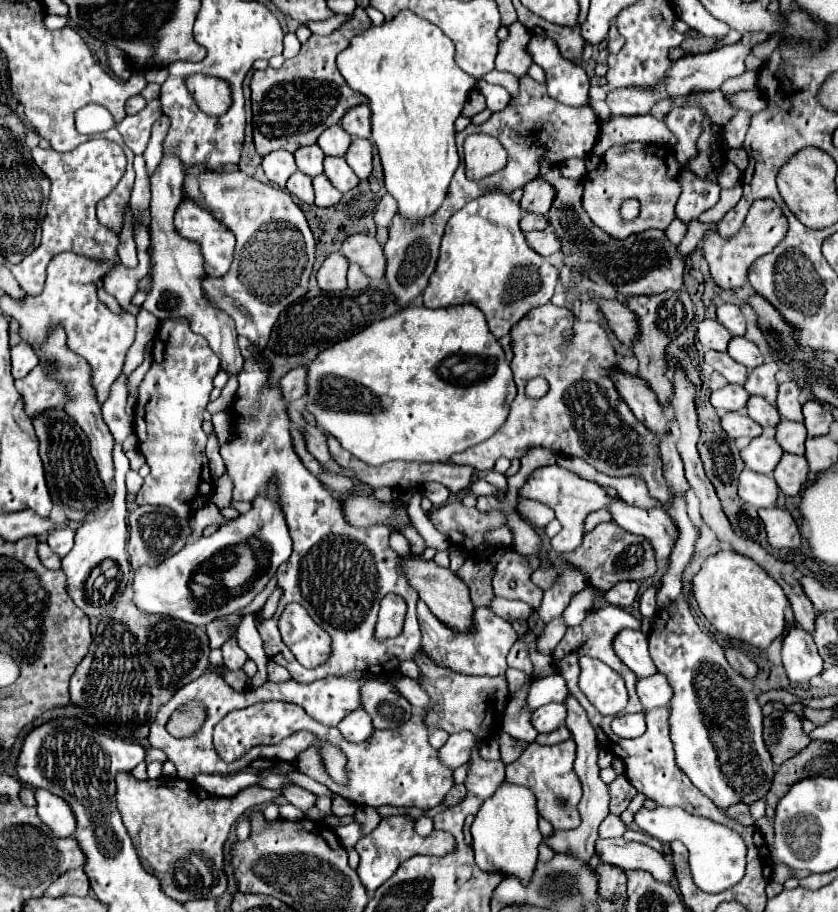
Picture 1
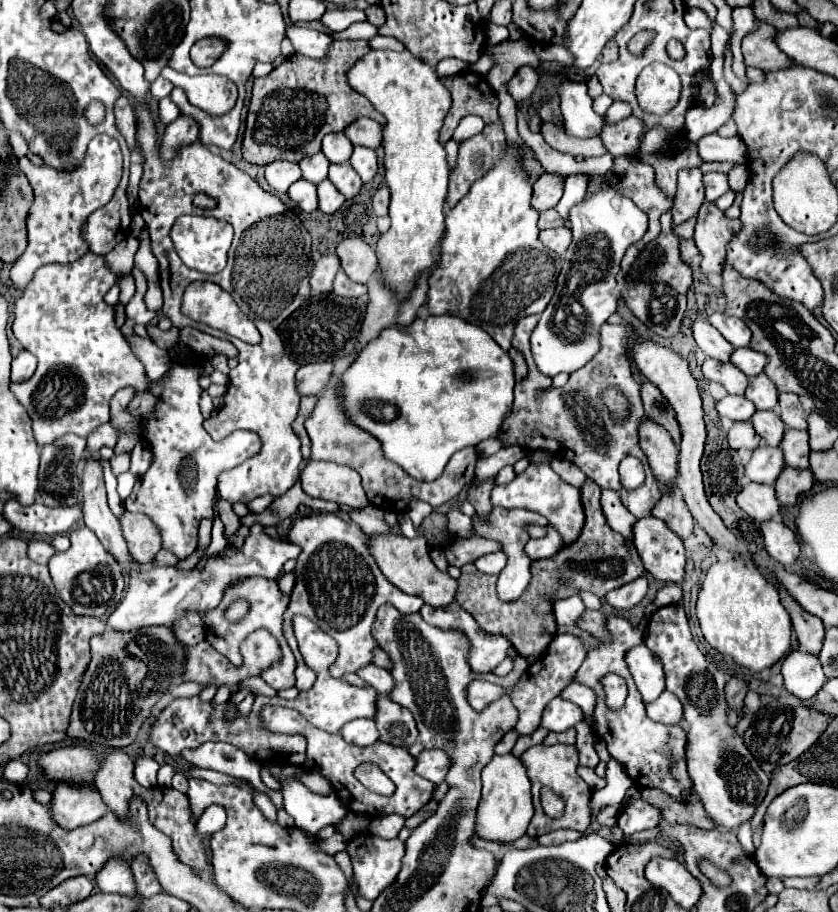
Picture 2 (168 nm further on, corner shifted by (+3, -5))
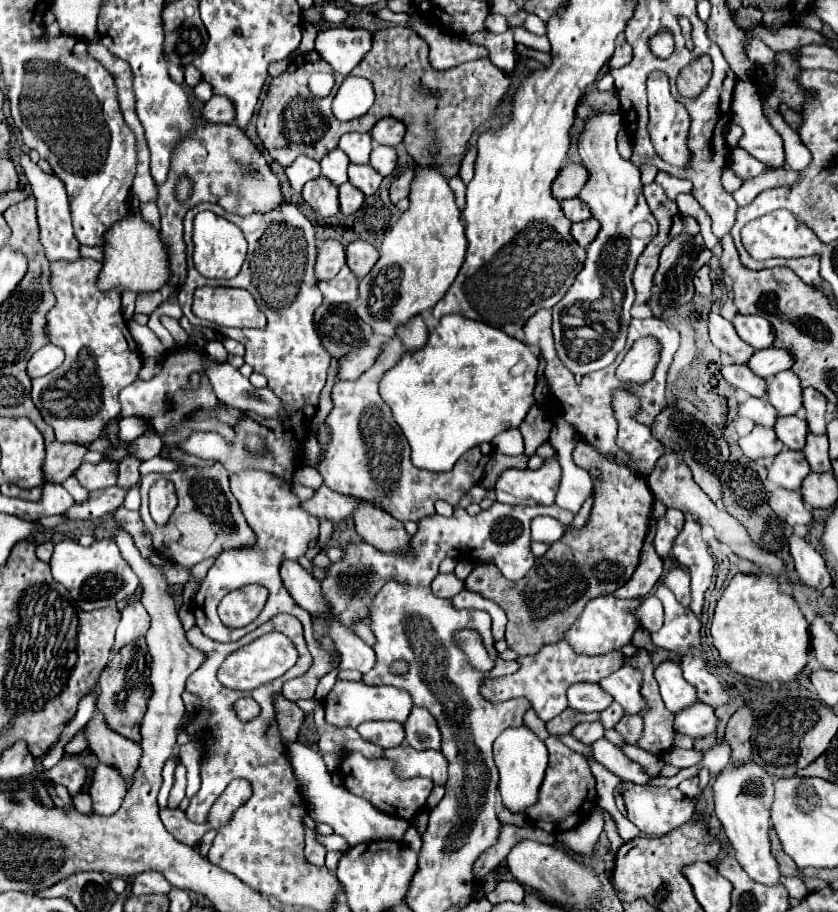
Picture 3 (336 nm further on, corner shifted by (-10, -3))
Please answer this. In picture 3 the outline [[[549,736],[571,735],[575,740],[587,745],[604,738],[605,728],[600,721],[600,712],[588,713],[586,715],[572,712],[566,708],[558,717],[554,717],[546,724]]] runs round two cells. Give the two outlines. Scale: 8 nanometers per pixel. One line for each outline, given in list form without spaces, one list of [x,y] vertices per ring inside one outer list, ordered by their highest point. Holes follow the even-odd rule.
[[[566,708],[558,717],[554,717],[546,724],[546,730],[549,736],[562,736],[569,734],[575,725],[583,722],[594,722],[600,720],[600,712],[588,713],[586,715],[572,712],[570,708]]]
[[[597,720],[594,722],[578,723],[568,735],[575,737],[575,740],[591,745],[605,737],[605,730],[601,721]]]

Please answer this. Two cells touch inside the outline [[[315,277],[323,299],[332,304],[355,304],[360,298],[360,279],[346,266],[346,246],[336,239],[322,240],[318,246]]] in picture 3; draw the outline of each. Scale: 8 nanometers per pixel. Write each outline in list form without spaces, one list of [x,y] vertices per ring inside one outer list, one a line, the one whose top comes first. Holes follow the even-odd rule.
[[[336,239],[322,240],[318,246],[315,277],[318,282],[327,281],[346,266],[346,246]]]
[[[343,266],[335,277],[318,282],[318,286],[323,299],[332,304],[355,304],[360,298],[360,279],[348,266]]]

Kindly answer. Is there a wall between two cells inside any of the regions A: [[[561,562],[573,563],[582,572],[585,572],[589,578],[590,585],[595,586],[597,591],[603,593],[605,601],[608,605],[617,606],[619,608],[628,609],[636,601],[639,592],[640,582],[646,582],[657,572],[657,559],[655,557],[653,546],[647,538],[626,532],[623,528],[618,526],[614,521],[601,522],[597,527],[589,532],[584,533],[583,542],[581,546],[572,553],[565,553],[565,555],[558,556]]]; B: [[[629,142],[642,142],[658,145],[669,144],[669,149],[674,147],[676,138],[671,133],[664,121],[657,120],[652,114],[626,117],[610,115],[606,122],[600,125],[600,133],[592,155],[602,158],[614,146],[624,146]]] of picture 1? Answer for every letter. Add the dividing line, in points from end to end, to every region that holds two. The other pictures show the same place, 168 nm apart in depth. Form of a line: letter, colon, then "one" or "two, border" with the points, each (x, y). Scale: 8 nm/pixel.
A: two, border (638, 583), (633, 580), (621, 580), (603, 594)
B: one

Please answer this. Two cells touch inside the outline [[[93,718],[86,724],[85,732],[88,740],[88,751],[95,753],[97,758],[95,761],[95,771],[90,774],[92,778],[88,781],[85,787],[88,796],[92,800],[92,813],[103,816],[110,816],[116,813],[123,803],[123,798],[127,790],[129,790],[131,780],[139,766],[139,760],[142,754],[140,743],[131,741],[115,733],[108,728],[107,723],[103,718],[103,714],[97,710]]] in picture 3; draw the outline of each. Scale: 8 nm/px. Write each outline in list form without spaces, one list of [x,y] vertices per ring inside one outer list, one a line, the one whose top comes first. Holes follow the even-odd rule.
[[[97,710],[86,724],[88,751],[95,753],[95,761],[116,769],[124,780],[132,780],[142,754],[140,743],[131,741],[108,728],[103,714]]]
[[[101,762],[95,763],[95,771],[85,787],[92,800],[92,813],[110,816],[116,813],[123,803],[131,781],[124,780],[116,769]]]

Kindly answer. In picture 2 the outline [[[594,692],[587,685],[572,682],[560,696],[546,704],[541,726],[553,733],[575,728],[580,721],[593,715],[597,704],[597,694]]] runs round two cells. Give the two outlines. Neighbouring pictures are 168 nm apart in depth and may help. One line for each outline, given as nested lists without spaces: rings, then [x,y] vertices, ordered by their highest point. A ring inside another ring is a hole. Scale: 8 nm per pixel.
[[[572,682],[570,686],[566,687],[566,689],[560,693],[560,698],[566,699],[567,701],[571,701],[580,706],[583,715],[586,718],[593,715],[593,712],[595,711],[597,694],[594,692],[595,691],[590,689],[590,687],[587,687],[587,685]]]
[[[558,696],[546,704],[541,726],[546,727],[549,732],[561,733],[575,728],[582,720],[585,720],[585,717],[581,707]]]

